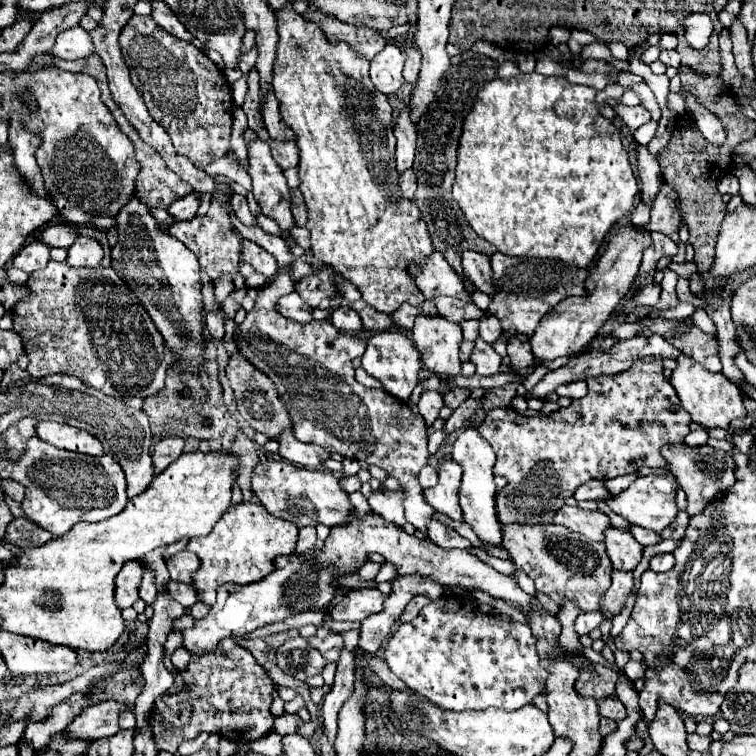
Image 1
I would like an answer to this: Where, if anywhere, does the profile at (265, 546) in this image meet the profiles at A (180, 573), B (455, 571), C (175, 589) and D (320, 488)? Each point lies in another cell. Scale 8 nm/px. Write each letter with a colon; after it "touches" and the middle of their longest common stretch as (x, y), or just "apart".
A: touches (194, 555)
B: touches (249, 582)
C: touches (196, 591)
D: touches (277, 516)

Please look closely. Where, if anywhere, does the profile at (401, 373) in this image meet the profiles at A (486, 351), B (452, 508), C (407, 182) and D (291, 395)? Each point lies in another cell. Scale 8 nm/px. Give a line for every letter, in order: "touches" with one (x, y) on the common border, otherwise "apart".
A: apart
B: apart
C: apart
D: touches (393, 396)

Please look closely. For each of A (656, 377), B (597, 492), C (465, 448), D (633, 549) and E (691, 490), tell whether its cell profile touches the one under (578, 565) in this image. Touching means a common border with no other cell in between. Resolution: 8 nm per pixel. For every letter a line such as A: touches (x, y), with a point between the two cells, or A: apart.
A: touches (528, 524)
B: apart
C: touches (502, 534)
D: touches (608, 556)
E: apart

